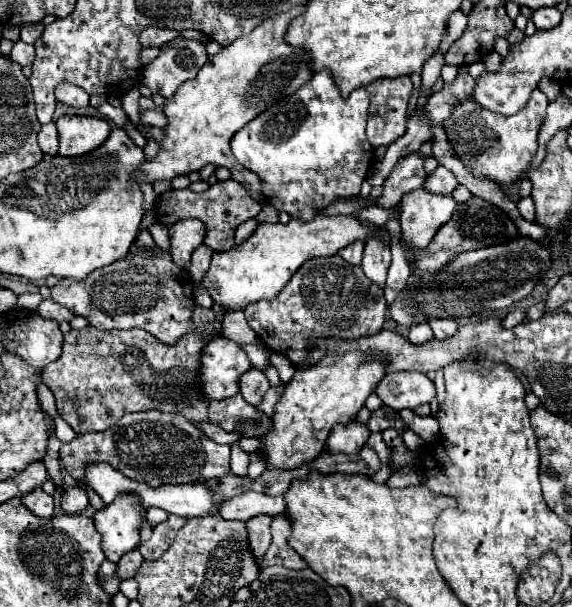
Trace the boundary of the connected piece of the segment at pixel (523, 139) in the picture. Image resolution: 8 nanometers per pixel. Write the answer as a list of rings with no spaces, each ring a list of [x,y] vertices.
[[[538,88],[532,92],[526,108],[522,108],[514,116],[494,114],[472,100],[462,100],[462,104],[454,106],[450,120],[446,120],[444,124],[444,130],[456,156],[464,162],[464,166],[472,168],[474,176],[494,180],[502,186],[510,186],[522,178],[530,156],[534,156],[534,152],[538,150],[538,130],[546,116],[546,106],[548,98]]]

